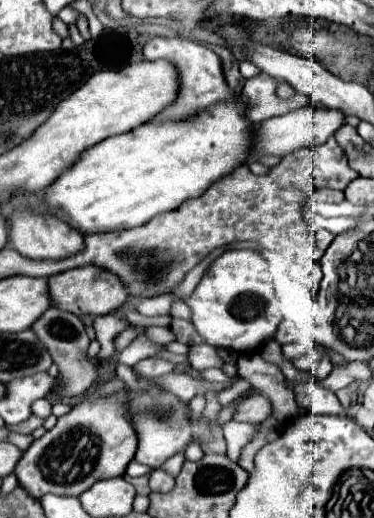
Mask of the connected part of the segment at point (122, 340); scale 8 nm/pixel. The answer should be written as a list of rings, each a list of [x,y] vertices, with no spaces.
[[[130,325],[126,331],[122,331],[122,333],[116,337],[116,353],[120,353],[120,351],[136,337],[136,327],[138,327],[138,325]]]

